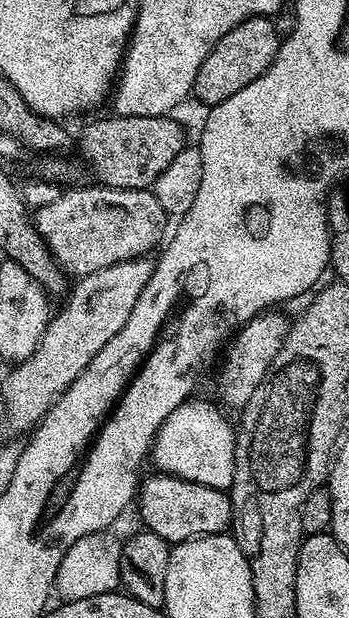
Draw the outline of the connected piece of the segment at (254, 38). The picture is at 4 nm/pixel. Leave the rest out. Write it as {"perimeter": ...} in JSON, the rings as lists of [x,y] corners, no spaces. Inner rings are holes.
{"perimeter":[[[255,16],[230,30],[216,43],[214,50],[206,54],[206,62],[198,66],[198,78],[194,78],[192,96],[200,99],[204,106],[221,104],[230,98],[230,94],[238,94],[242,86],[250,86],[254,78],[258,78],[274,62],[282,43],[281,33],[276,33],[276,28],[271,19],[266,16]]]}

